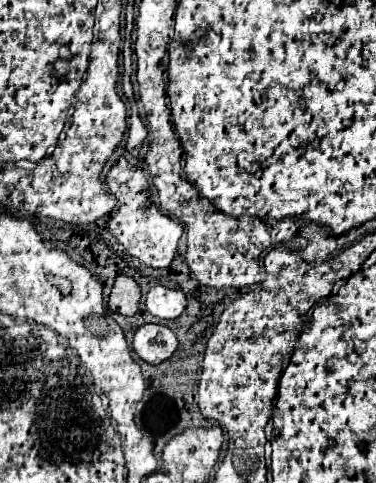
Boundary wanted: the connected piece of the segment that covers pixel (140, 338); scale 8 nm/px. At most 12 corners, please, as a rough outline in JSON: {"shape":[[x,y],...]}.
{"shape":[[144,324],[132,346],[144,362],[162,364],[178,340],[168,326]]}

